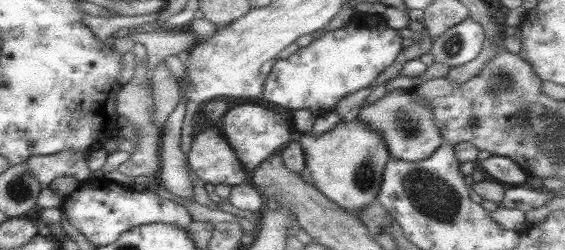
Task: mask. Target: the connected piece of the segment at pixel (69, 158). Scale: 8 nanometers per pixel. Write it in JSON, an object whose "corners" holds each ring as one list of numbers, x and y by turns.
{"corners":[[63,151,49,156,33,154,24,161,24,164,39,185,47,188,58,177,74,177,81,182,89,179,92,172,86,164,86,158,86,154]]}

